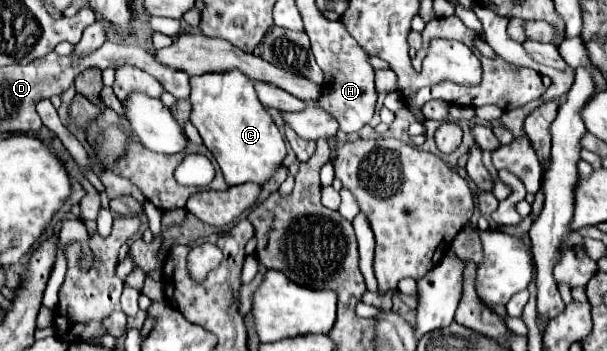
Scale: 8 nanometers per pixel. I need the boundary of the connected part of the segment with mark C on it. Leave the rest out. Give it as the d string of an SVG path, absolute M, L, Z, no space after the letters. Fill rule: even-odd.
M233 69L233 71L225 71L225 73L209 73L209 75L199 75L199 77L191 77L191 123L197 127L205 147L213 153L215 161L219 163L225 183L227 185L241 185L241 183L257 183L257 185L265 185L283 165L283 159L287 155L287 147L285 147L285 139L279 133L275 121L271 119L271 115L267 113L267 109L261 105L253 81L247 79L241 71Z

